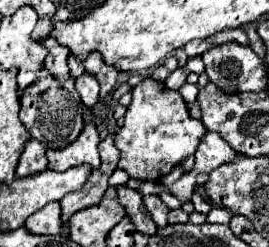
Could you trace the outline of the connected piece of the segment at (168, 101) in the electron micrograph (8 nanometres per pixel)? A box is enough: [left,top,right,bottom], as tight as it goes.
[116,77,204,181]

